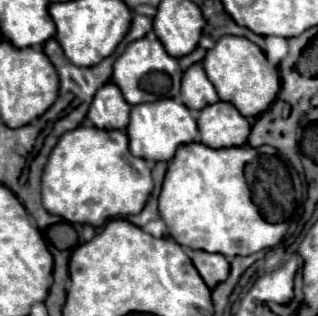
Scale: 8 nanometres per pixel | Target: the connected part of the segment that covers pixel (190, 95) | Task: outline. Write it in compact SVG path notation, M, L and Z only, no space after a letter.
M195 63L191 65L185 73L183 73L183 81L181 81L181 99L183 103L187 103L187 107L191 107L193 111L199 111L211 103L217 103L217 91L211 85L211 81L207 79L203 65Z

